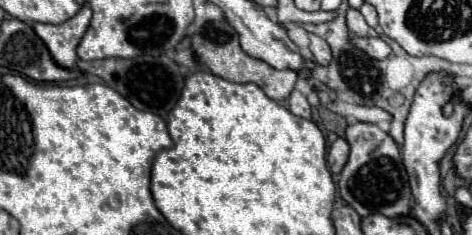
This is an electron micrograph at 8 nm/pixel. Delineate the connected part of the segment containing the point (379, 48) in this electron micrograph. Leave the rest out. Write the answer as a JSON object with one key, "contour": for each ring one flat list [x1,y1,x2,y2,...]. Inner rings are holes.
{"contour":[[353,36,351,42,357,48,361,48,363,52,367,52,375,60,383,60,383,58,387,58,391,54,391,46,383,38,379,38,379,36,377,38,359,38,359,36]]}

